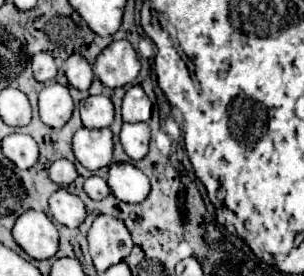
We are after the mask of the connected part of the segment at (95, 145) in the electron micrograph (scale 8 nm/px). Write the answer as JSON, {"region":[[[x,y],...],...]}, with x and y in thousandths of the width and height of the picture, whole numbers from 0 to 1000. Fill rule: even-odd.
{"region":[[[260,464],[240,493],[240,551],[247,551],[247,572],[286,616],[313,623],[339,601],[359,601],[372,572],[365,471],[359,464],[332,464],[332,471]]]}

